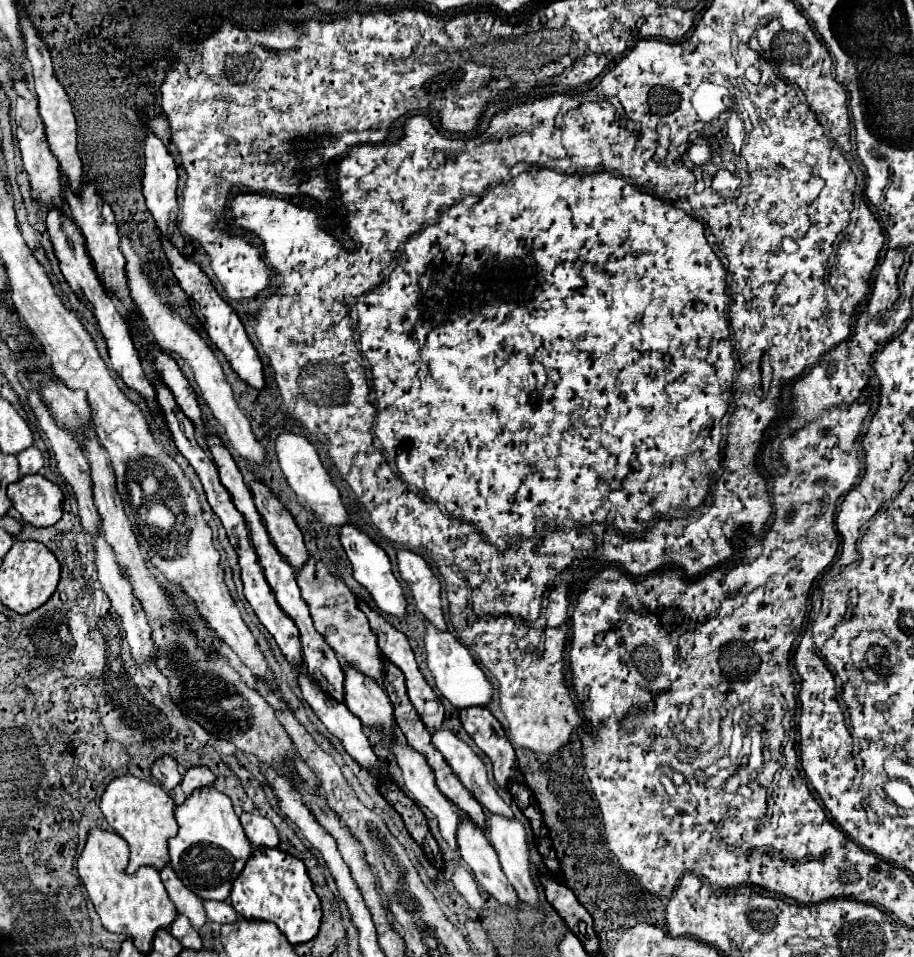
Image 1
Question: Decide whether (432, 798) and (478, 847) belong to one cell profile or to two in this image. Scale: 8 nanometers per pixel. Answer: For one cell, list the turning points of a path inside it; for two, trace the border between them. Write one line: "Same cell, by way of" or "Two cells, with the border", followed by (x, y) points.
Two cells, with the border (457, 809), (461, 819), (460, 828), (457, 832), (457, 842), (459, 847), (458, 853)

